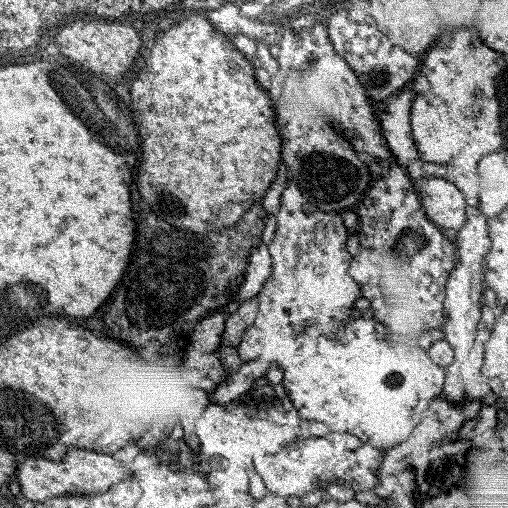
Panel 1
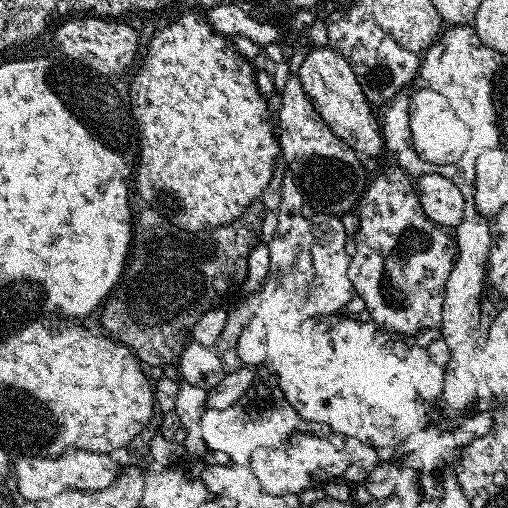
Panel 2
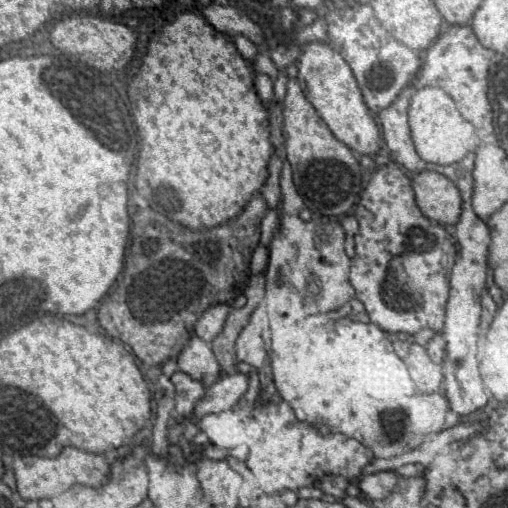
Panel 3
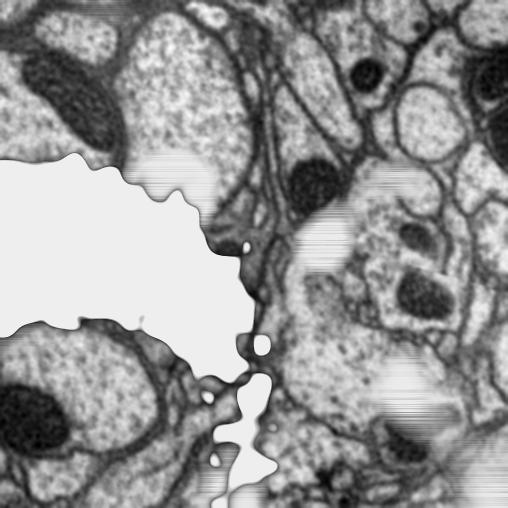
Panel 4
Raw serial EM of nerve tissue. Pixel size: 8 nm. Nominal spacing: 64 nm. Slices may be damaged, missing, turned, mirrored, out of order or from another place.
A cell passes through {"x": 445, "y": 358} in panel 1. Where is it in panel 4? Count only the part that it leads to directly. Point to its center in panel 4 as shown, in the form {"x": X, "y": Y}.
{"x": 449, "y": 344}

